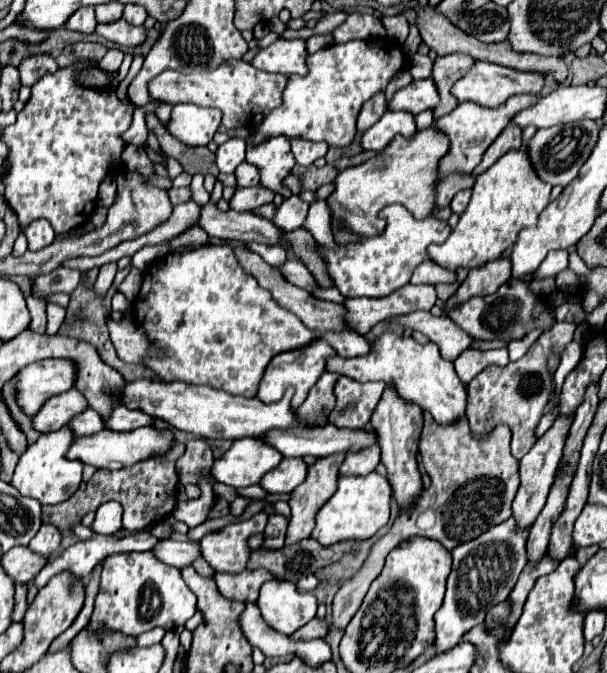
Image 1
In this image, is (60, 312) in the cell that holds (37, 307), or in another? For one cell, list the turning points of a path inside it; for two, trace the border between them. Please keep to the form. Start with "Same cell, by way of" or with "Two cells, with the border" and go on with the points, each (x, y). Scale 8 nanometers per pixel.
Two cells, with the border (45, 333), (47, 325), (47, 303)

